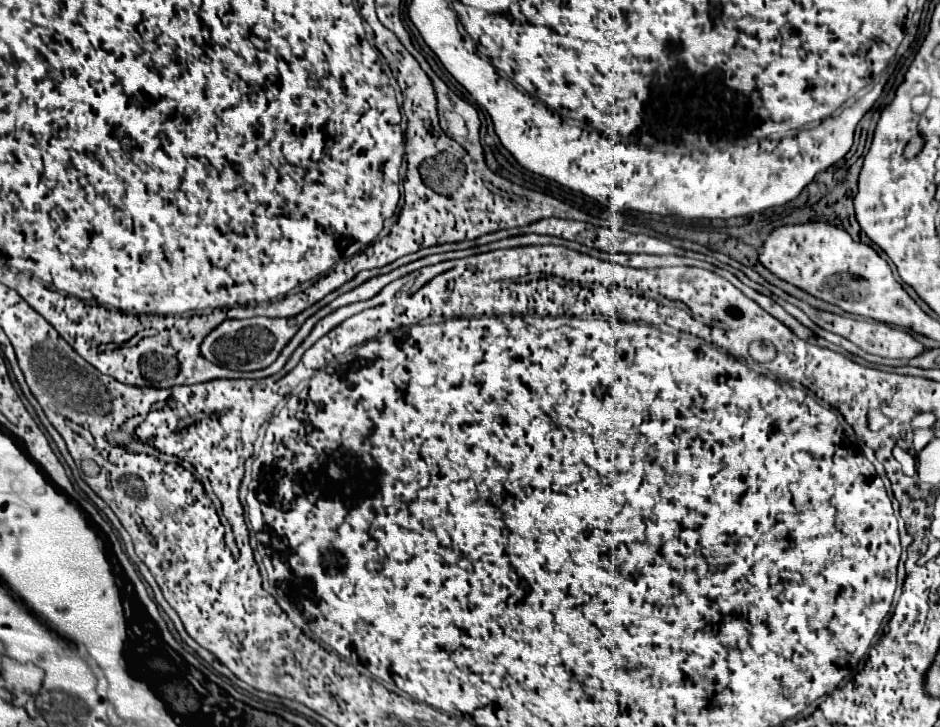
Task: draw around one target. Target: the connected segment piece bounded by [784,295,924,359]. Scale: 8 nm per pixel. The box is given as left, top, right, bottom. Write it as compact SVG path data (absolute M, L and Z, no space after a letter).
M786 295L784 299L790 301L792 305L796 305L798 309L802 309L818 327L822 327L822 329L826 329L830 333L836 333L836 335L852 341L854 345L858 345L866 353L880 355L880 357L886 357L886 359L912 359L918 353L924 353L924 345L920 341L916 341L910 333L906 333L906 331L902 331L898 327L892 327L892 325L886 325L886 323L866 323L866 321L856 321L856 319L850 319L850 317L842 317L842 315L818 311L818 309L810 307L808 303L804 303L800 299L794 299L790 295Z

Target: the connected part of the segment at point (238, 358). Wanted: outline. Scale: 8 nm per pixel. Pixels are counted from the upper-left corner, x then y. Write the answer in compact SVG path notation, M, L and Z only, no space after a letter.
M304 309L298 317L286 317L286 319L268 319L268 317L226 319L222 325L218 325L214 331L210 331L204 337L204 341L200 345L200 353L206 361L216 363L226 369L234 369L234 371L264 369L276 361L282 347L294 337L294 333L300 329L300 325L314 313L316 311Z

